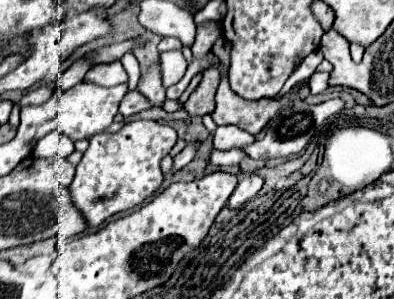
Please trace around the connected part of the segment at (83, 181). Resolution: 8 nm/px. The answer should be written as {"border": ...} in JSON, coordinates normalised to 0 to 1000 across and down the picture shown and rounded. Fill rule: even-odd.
{"border":[[[335,405],[294,445],[249,445],[193,552],[193,592],[178,619],[188,686],[213,712],[223,759],[249,759],[274,726],[355,686],[416,605],[406,538],[447,478],[447,438],[396,405]]]}

